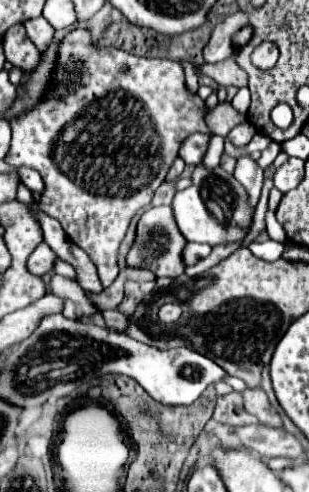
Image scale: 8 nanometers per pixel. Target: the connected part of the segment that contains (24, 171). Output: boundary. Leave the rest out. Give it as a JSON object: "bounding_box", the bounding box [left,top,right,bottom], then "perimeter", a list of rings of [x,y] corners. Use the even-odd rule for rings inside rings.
{"bounding_box":[21,168,45,194],"perimeter":[[[21,168],[21,182],[23,182],[33,194],[41,194],[41,192],[43,192],[43,186],[45,186],[43,178],[41,178],[37,172],[29,170],[29,168]]]}

